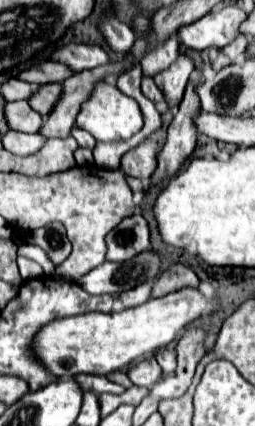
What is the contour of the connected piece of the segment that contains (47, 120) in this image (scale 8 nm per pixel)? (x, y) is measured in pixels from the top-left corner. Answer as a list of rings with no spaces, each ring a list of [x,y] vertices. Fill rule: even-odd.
[[[125,58],[121,62],[115,64],[105,64],[93,70],[85,70],[85,72],[77,72],[71,78],[63,80],[63,92],[57,100],[57,104],[53,106],[53,110],[43,118],[43,126],[39,128],[39,134],[43,138],[65,138],[69,136],[73,124],[75,124],[75,116],[81,108],[81,104],[89,98],[93,84],[97,80],[103,80],[109,72],[121,72],[125,68],[131,66],[131,60]]]

